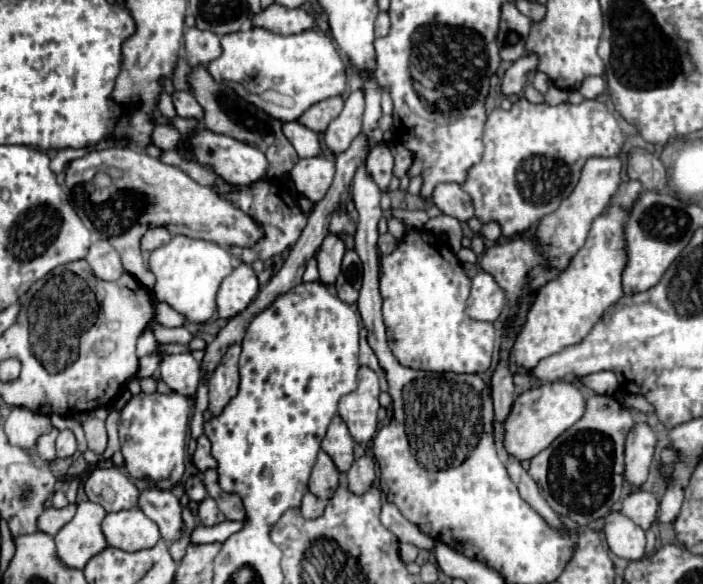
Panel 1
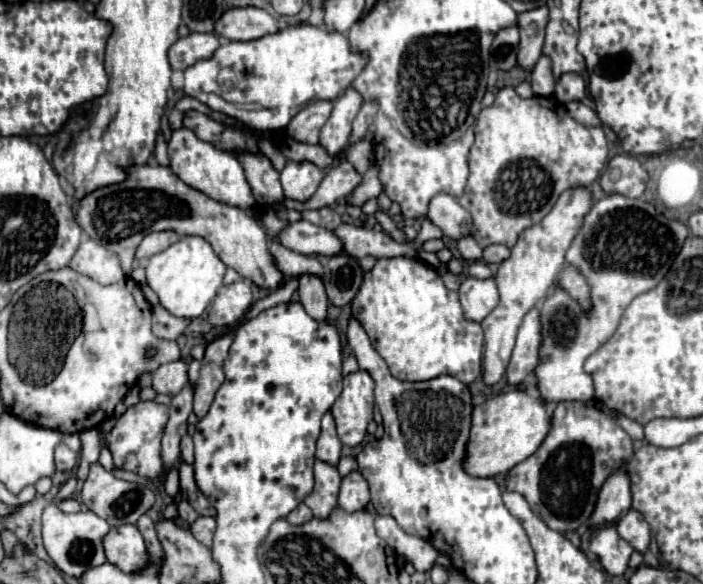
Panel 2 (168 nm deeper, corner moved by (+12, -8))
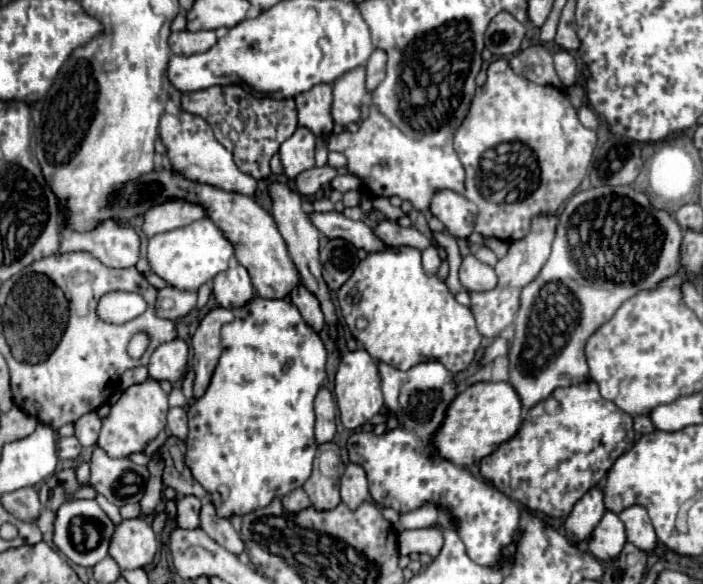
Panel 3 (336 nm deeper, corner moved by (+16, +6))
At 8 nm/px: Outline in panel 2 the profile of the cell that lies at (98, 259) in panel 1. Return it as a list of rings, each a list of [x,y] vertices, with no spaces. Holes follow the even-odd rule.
[[[92,241],[80,243],[76,255],[72,257],[70,267],[74,271],[78,271],[80,275],[86,275],[86,277],[98,281],[100,285],[112,285],[126,277],[116,255],[112,255],[112,251],[108,251],[106,247],[100,247],[98,243],[92,243]]]

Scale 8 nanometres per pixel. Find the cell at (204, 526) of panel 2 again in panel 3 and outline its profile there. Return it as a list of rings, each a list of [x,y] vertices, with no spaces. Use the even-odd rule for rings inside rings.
[[[206,503],[200,513],[200,527],[204,533],[208,533],[218,545],[228,549],[234,555],[240,555],[244,551],[244,541],[234,531],[232,523],[226,517],[216,515],[216,507],[212,503]]]

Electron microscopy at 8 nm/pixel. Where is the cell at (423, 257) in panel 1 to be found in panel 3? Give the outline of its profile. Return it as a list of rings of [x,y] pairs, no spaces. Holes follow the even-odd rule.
[[[384,249],[378,253],[370,253],[364,261],[358,263],[352,277],[340,287],[338,303],[348,329],[352,331],[354,339],[362,343],[362,347],[370,353],[370,357],[402,371],[422,361],[438,361],[450,373],[458,373],[472,363],[482,341],[470,307],[460,305],[450,295],[446,283],[436,275],[430,277],[424,273],[418,249]]]

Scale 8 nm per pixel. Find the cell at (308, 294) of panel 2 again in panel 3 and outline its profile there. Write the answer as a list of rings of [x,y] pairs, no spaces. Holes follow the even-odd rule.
[[[296,287],[292,293],[290,293],[290,301],[296,305],[296,309],[300,311],[300,315],[304,317],[304,321],[316,331],[320,333],[322,327],[324,327],[324,315],[320,311],[320,303],[316,301],[316,297],[304,287]]]

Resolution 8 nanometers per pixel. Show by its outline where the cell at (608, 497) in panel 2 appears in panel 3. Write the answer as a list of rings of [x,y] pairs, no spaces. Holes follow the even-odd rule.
[[[592,487],[570,511],[566,517],[566,537],[570,543],[580,543],[590,537],[592,529],[598,525],[600,517],[606,513],[604,501],[602,501],[602,491],[598,487]]]

